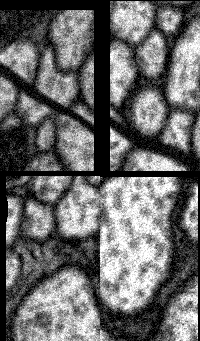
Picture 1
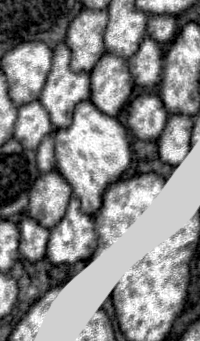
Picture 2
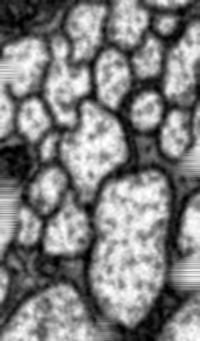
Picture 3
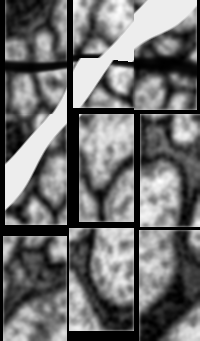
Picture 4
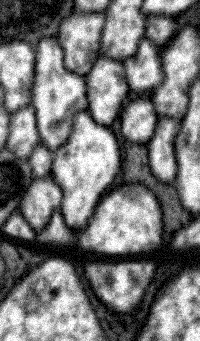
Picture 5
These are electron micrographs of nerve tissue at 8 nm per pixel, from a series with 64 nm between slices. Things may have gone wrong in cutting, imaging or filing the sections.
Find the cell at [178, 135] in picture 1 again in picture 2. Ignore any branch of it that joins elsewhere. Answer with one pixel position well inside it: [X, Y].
[174, 144]

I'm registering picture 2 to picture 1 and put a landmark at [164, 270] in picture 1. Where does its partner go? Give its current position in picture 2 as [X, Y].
[180, 306]

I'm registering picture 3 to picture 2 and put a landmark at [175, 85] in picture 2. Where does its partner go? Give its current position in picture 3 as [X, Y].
[176, 81]

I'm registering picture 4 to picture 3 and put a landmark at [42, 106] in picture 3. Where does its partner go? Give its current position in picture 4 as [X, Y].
[35, 82]

